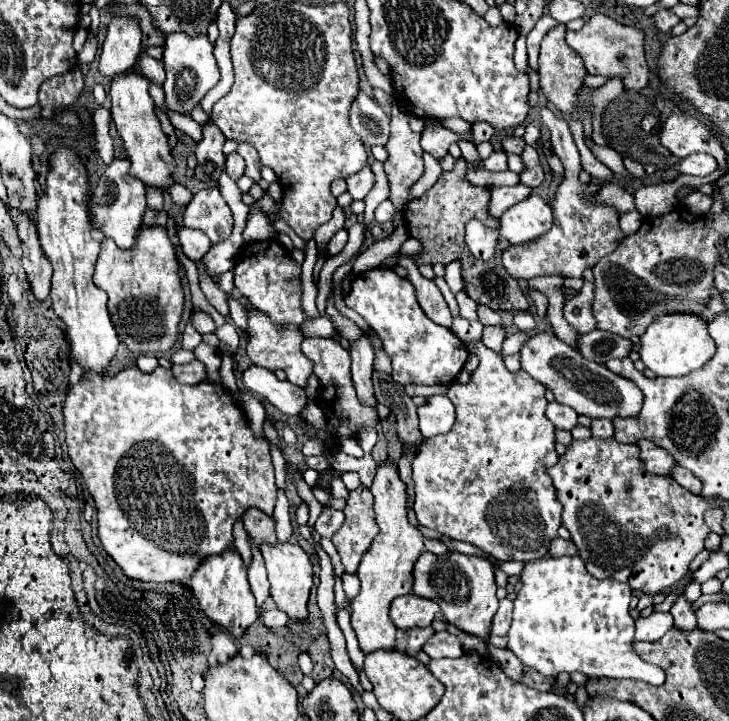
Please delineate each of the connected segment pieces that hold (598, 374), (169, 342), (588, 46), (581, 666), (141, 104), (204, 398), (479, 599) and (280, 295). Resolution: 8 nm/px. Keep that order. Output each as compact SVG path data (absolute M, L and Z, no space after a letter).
M534 334L528 344L520 350L522 356L522 368L542 382L552 394L558 404L570 406L578 416L588 416L588 418L608 418L614 420L618 416L638 416L642 408L642 392L640 388L632 382L626 380L624 376L618 376L610 372L602 364L594 364L580 356L578 350L570 348L564 344L560 338L554 334Z
M160 226L142 228L136 246L122 250L114 240L104 240L96 262L94 284L108 294L108 310L118 338L136 354L168 352L178 338L178 322L184 306L178 258L168 232Z
M594 14L582 30L566 34L568 46L582 58L584 68L588 74L604 76L604 78L620 78L624 82L624 88L628 92L640 92L642 88L648 86L650 80L650 70L644 58L644 32L634 28L634 26L624 26L618 24L616 20L604 16L604 14Z
M580 556L574 558L552 558L532 560L522 572L522 590L514 600L514 620L508 632L508 648L530 668L542 672L544 676L558 676L560 672L584 672L586 676L606 676L606 678L636 678L650 684L662 684L664 672L658 666L640 660L632 648L634 640L634 620L630 616L628 604L632 590L628 584L618 580L596 580L584 568Z
M124 72L112 80L110 98L112 98L112 120L116 124L118 136L122 138L126 156L130 160L130 176L142 180L144 186L148 188L166 192L172 184L176 184L176 180L172 178L176 170L176 162L168 138L162 132L160 122L154 114L154 102L148 94L148 80L142 74Z
M124 368L116 376L92 376L88 374L82 378L76 386L68 390L66 402L64 402L64 430L66 430L66 446L68 446L68 456L72 464L78 468L78 472L84 478L84 484L88 492L94 498L96 510L98 510L98 538L102 542L102 548L108 552L108 556L122 568L124 576L130 580L138 582L176 582L176 584L186 584L190 576L196 572L198 564L202 564L204 558L222 554L226 550L234 550L234 536L232 536L232 526L236 520L244 516L246 510L258 508L260 512L272 514L274 504L276 504L276 494L278 488L274 484L274 468L270 460L270 444L268 440L256 438L254 432L250 430L248 418L234 404L234 396L216 382L200 382L196 386L186 386L178 384L178 380L172 376L170 370L166 368L156 368L152 374L144 374L138 368Z
M424 552L414 566L414 594L434 600L444 618L462 632L488 640L494 612L498 610L494 568L490 560L480 556L466 556L460 552L434 556Z
M268 238L262 242L250 242L242 248L234 264L234 286L244 298L248 298L252 308L266 312L276 324L302 324L308 318L300 308L300 264L296 264L290 252L276 240Z

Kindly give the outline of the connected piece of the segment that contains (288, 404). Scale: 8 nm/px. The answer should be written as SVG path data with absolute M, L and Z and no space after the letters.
M250 366L244 376L242 376L244 386L256 394L258 398L274 404L282 414L288 416L300 416L302 410L306 408L306 394L302 388L290 384L290 382L280 382L274 372L260 368L260 366Z

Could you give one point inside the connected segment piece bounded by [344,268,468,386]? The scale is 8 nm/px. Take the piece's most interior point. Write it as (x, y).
(422, 352)

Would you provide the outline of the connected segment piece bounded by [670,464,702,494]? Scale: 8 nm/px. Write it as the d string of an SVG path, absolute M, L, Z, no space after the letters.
M674 466L672 470L670 470L670 476L682 486L682 488L686 488L686 490L690 490L692 494L696 494L696 492L700 492L702 490L702 484L700 484L700 480L690 472L690 470L686 470L686 468L682 468L682 466Z

